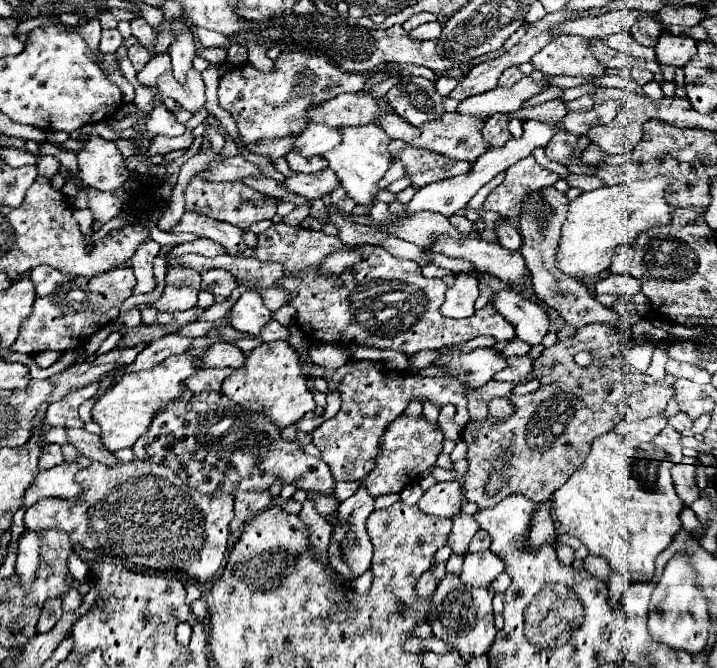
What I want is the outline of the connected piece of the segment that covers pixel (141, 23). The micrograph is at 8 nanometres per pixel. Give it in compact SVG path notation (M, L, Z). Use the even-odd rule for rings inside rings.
M133 18L131 20L131 34L137 38L139 44L143 44L145 48L149 48L155 40L155 30L143 20L143 18Z

